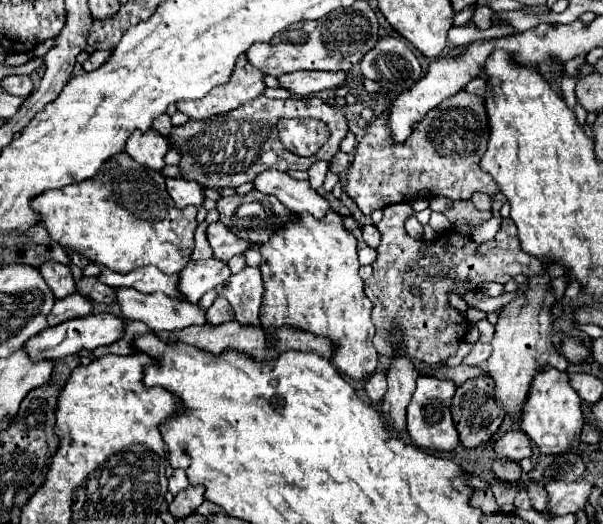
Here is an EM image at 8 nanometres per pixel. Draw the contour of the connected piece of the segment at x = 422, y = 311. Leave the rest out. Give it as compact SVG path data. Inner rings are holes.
M400 202L384 208L384 218L376 224L382 242L378 246L378 258L372 264L374 274L364 282L366 296L372 300L372 322L376 326L374 346L382 356L394 356L392 340L394 330L402 326L404 352L424 364L442 364L456 354L462 338L466 336L470 324L462 312L454 310L448 304L448 294L456 292L464 296L470 290L476 290L480 282L502 282L514 280L514 276L536 276L542 274L542 260L522 252L518 246L518 232L510 218L502 220L502 228L494 240L486 244L476 244L470 234L458 234L450 230L434 242L416 240L406 234L404 222L414 215L410 203ZM416 284L422 290L422 296L412 296L410 286Z

